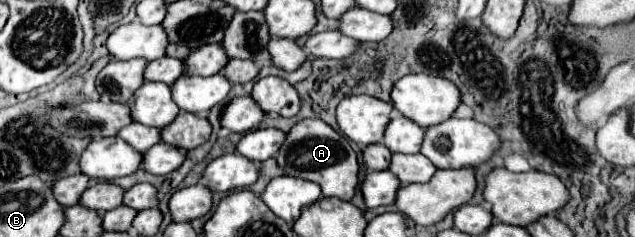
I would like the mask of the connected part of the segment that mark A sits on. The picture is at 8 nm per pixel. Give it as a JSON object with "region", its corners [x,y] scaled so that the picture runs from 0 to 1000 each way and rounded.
{"region":[[[477,502],[452,561],[452,586],[436,646],[436,688],[449,713],[452,738],[499,772],[509,797],[512,831],[553,848],[565,772],[562,654],[553,629],[550,586],[502,502]]]}

